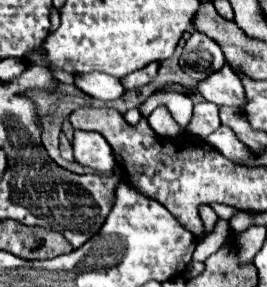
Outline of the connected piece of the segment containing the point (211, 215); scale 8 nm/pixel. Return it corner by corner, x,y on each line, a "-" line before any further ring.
202,206
200,208
200,218
204,222
204,234
200,234
200,240
202,240
204,236
208,236
214,230
214,226
218,222
218,216
216,216
216,212
210,206

